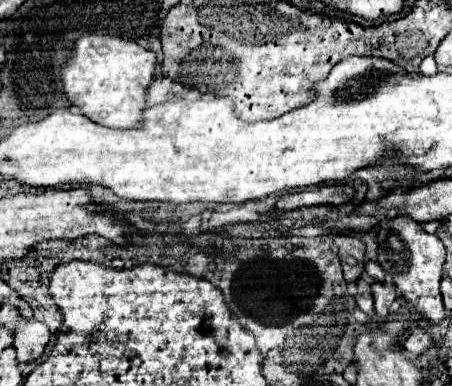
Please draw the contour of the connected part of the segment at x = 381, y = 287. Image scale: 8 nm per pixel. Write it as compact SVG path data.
M378 282L372 284L372 292L374 292L374 308L376 308L376 314L378 316L388 316L390 306L392 306L392 302L396 298L396 292L390 290L386 284L378 284Z

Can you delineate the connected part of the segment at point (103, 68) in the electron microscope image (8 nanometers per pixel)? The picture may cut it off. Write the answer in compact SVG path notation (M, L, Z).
M88 34L76 40L72 58L62 66L62 82L68 100L96 124L108 128L136 128L144 120L144 110L148 108L146 90L154 80L154 72L154 52L144 50L132 40Z

